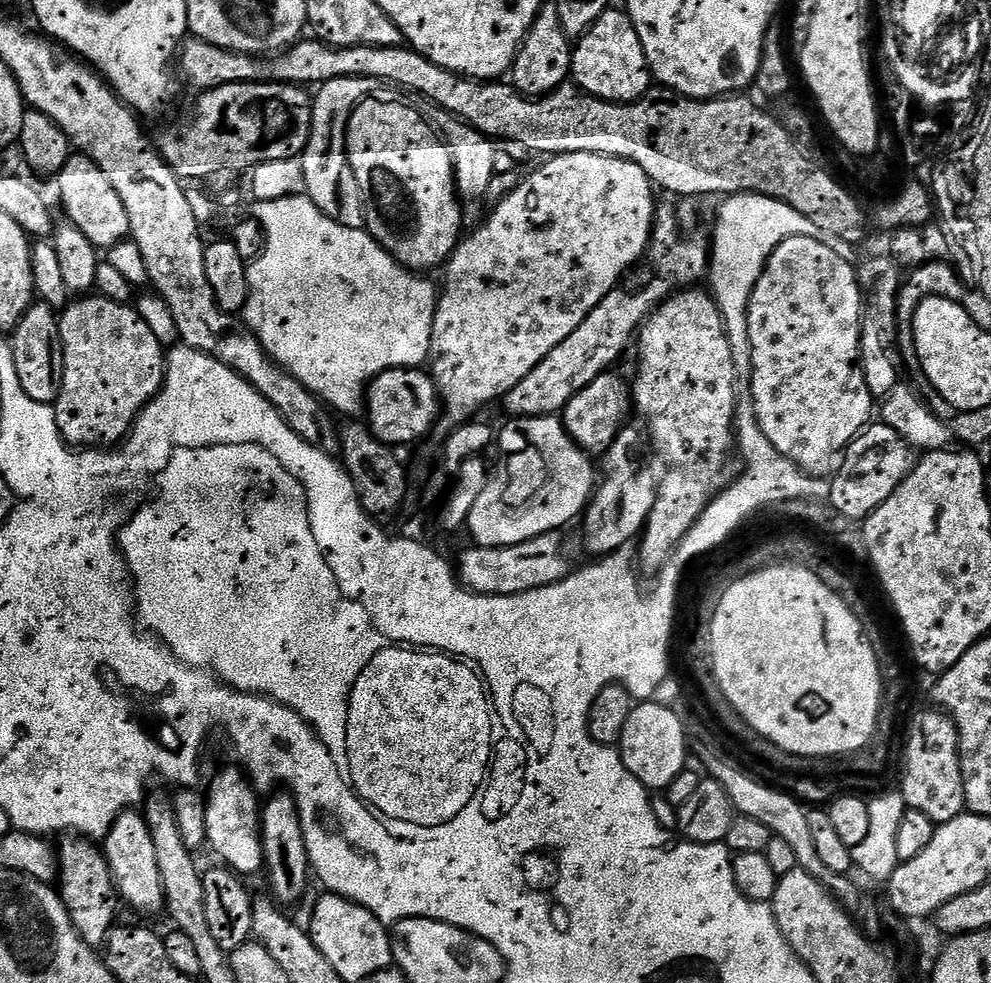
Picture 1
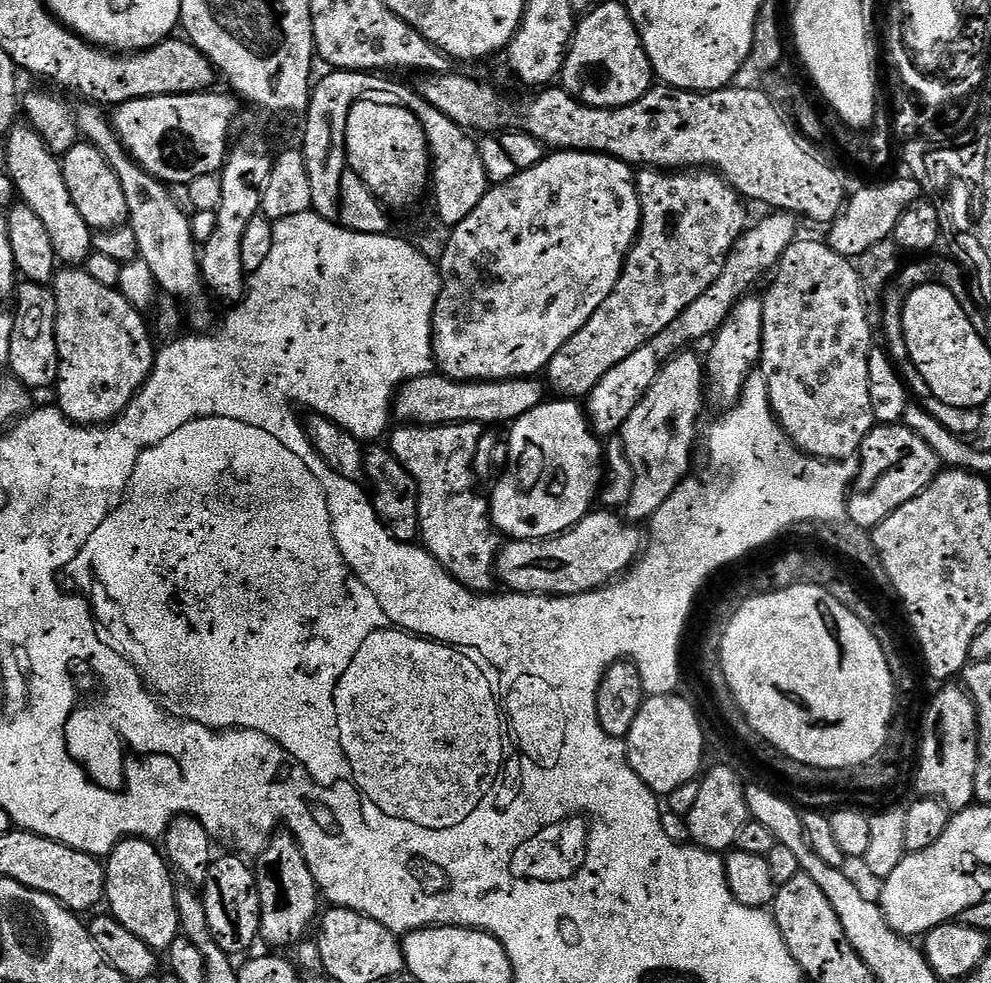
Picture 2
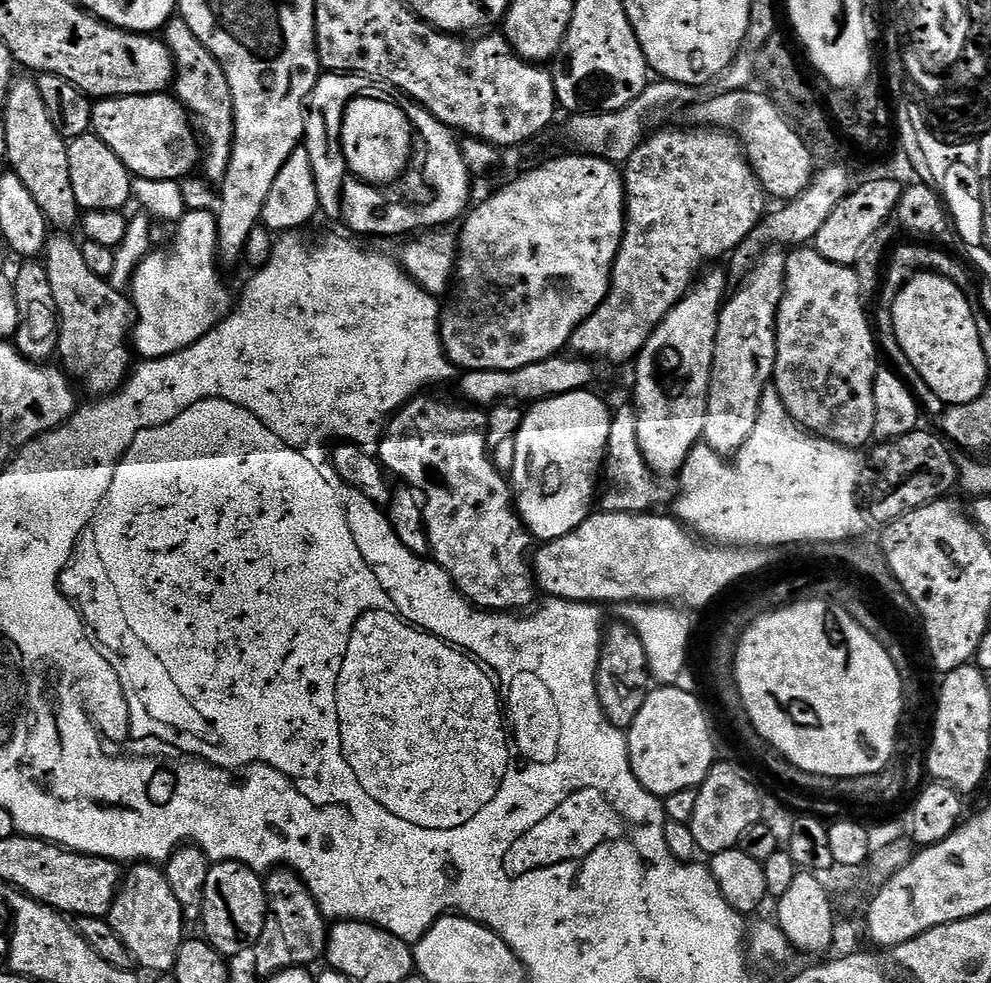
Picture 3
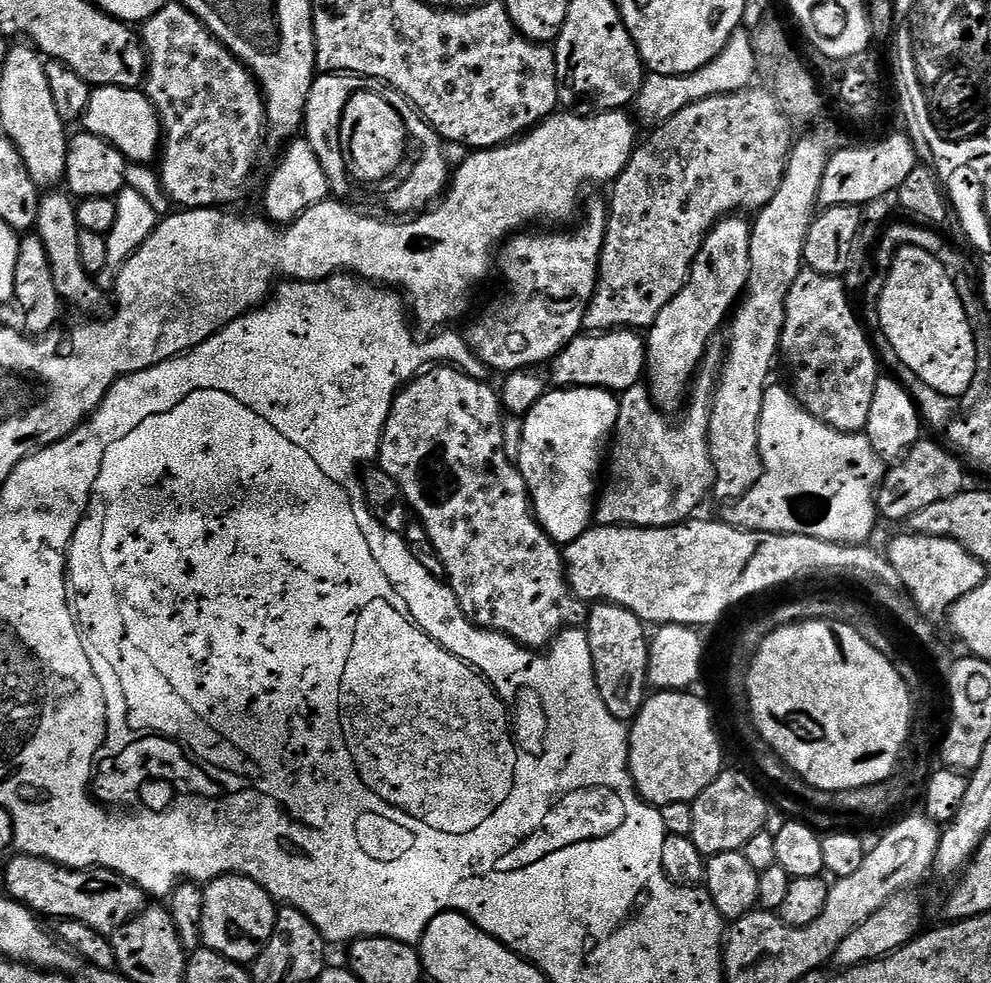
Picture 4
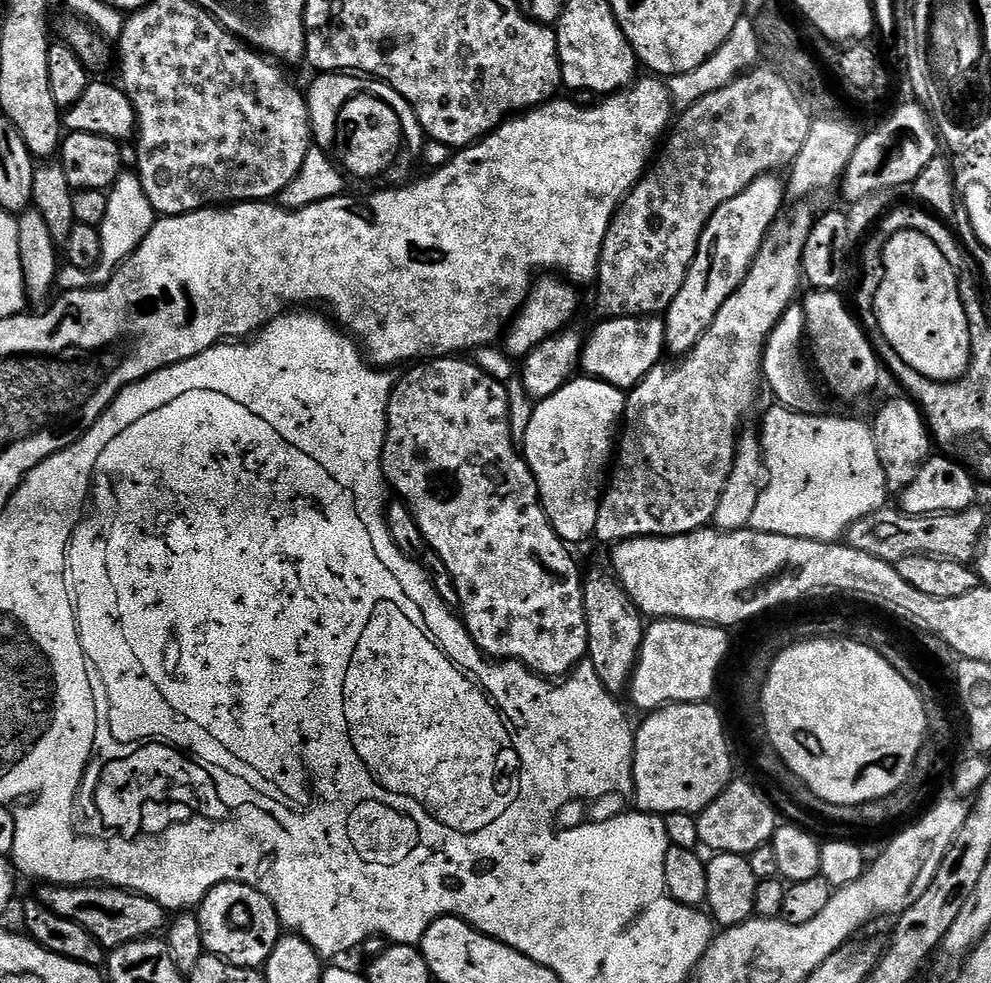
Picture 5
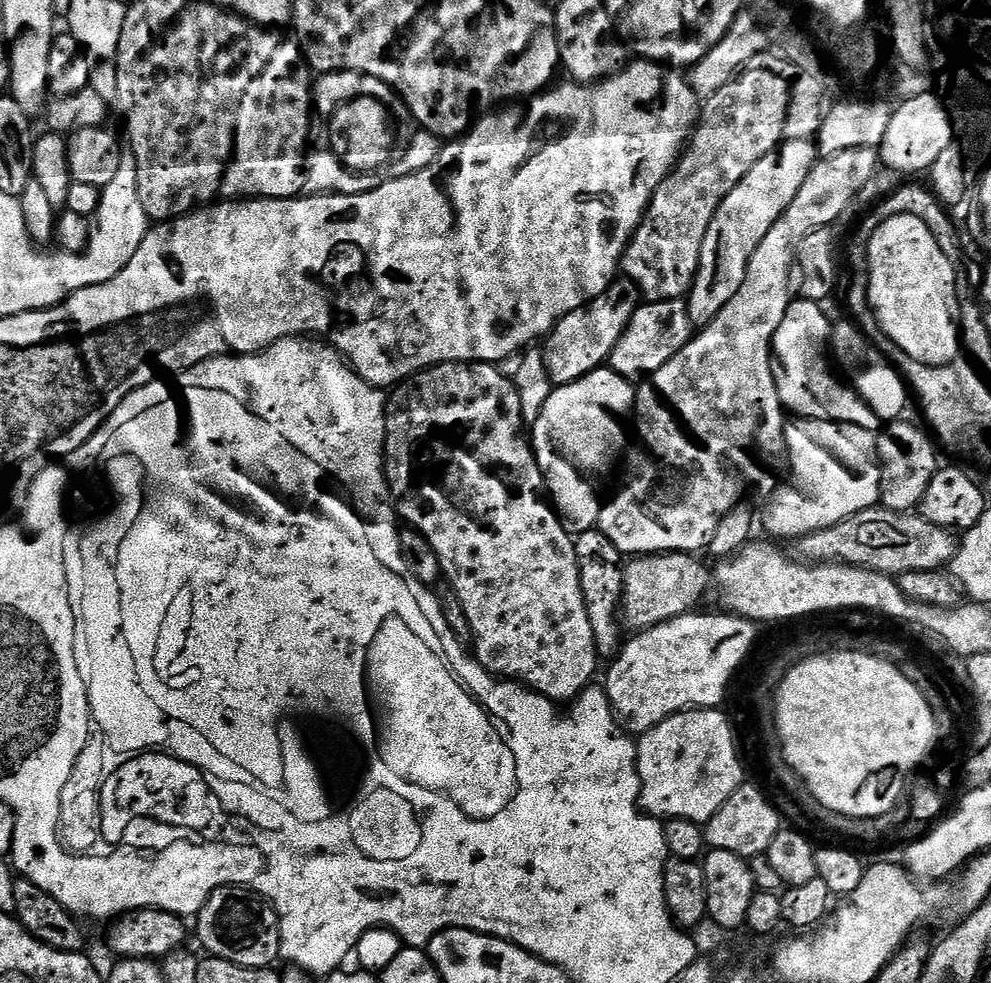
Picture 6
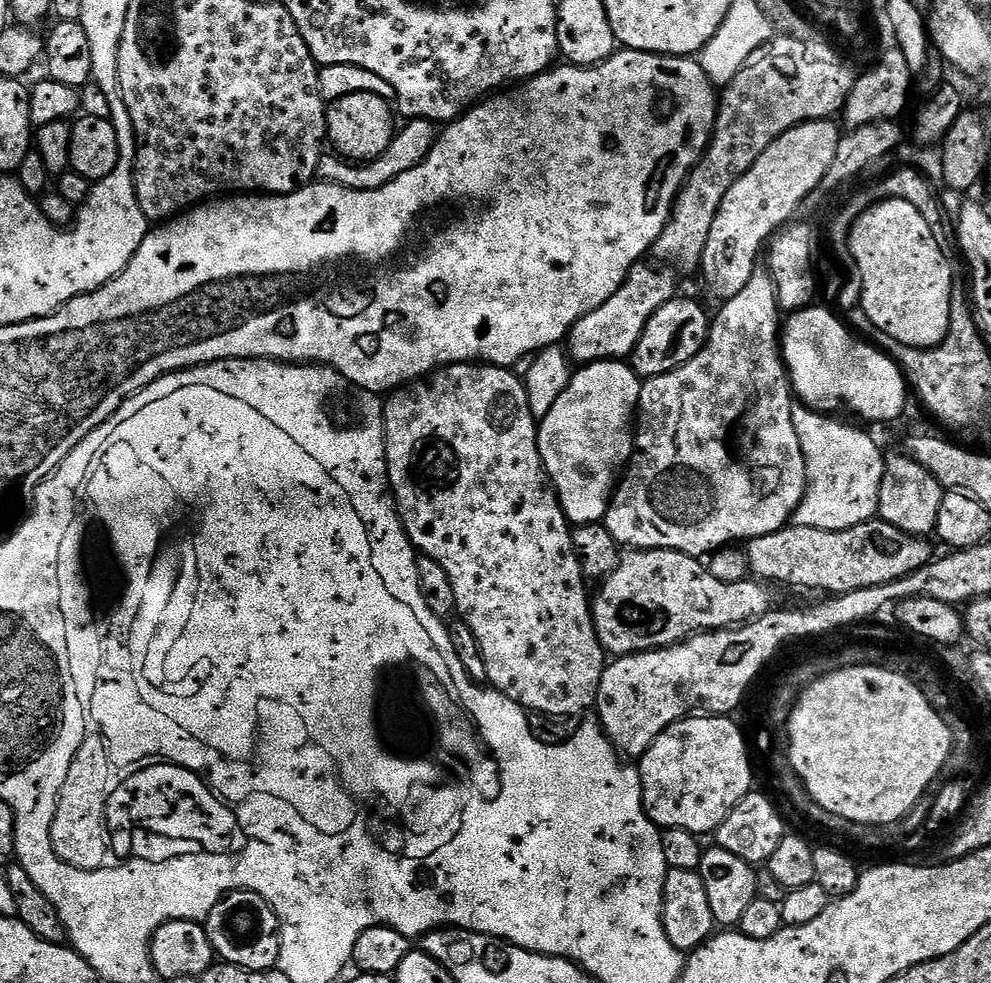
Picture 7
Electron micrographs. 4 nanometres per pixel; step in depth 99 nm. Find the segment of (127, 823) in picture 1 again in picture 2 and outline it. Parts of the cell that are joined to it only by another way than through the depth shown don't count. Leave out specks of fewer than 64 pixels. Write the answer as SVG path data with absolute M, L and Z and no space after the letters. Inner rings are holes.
M127 839L118 842L114 850L109 852L104 864L104 900L107 911L126 930L138 934L146 946L150 946L158 954L167 953L168 947L181 935L178 906L176 905L177 881L172 881L173 869L170 867L163 851L151 839Z

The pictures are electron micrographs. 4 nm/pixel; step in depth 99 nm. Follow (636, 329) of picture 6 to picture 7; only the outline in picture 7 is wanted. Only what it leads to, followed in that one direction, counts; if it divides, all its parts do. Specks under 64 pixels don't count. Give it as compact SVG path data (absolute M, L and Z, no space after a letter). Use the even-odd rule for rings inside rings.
M677 298L666 302L650 322L646 322L646 330L642 330L642 338L638 338L638 346L633 350L630 363L637 376L661 376L670 374L670 370L678 370L678 366L686 366L690 358L694 358L704 349L708 341L710 316L696 300Z

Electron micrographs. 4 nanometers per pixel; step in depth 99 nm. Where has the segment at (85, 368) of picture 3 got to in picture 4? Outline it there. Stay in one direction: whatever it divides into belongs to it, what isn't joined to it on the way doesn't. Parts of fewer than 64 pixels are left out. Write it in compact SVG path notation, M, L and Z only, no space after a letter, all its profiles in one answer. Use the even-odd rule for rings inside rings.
M45 191L40 198L38 222L34 232L35 235L42 238L42 246L46 246L46 258L50 258L50 271L54 274L54 286L58 290L61 301L65 305L73 304L74 307L88 312L91 308L99 306L102 291L95 279L89 276L87 270L82 266L82 258L78 255L80 223L76 205L77 201L67 191Z

